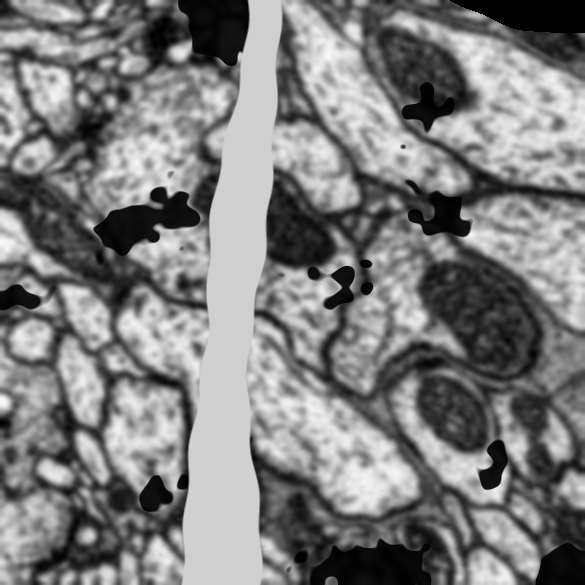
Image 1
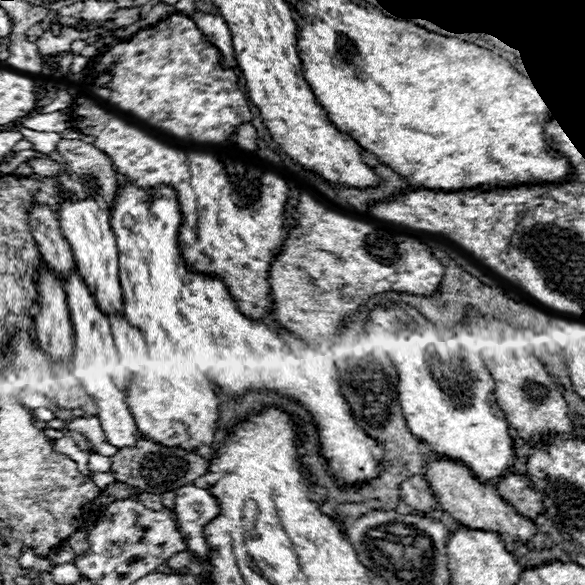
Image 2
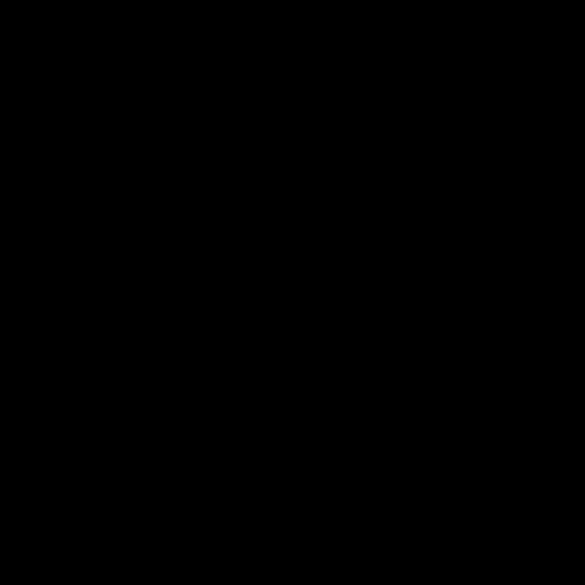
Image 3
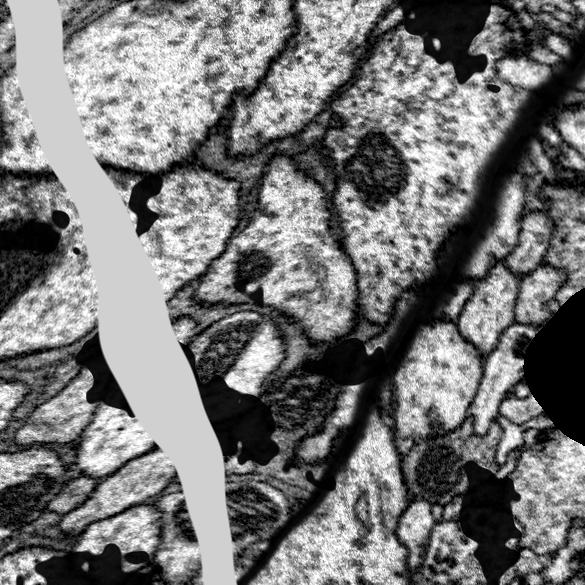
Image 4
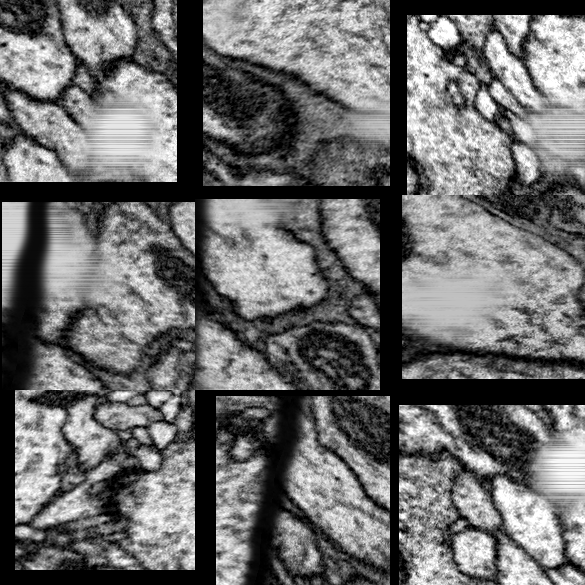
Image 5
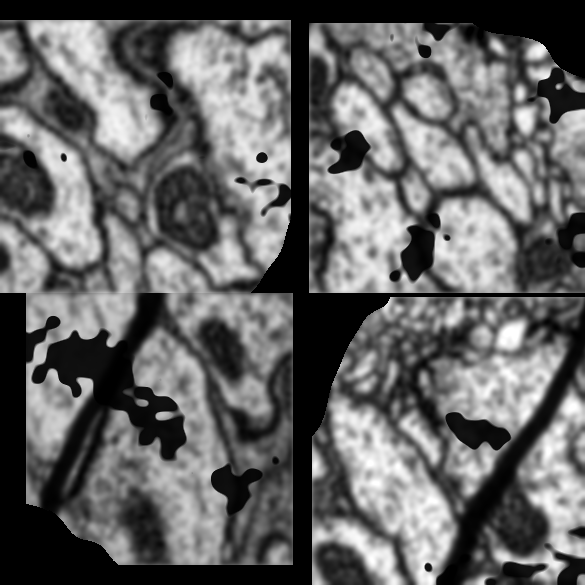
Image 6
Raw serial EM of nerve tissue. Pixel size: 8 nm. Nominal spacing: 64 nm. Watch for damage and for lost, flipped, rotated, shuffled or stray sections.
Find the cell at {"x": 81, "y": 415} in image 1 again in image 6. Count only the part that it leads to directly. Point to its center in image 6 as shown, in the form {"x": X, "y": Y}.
{"x": 436, "y": 153}

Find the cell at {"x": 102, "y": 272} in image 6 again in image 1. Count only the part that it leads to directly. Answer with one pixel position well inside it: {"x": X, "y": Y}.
{"x": 518, "y": 506}

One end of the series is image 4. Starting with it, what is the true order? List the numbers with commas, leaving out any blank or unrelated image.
4, 2, 6, 5, 1

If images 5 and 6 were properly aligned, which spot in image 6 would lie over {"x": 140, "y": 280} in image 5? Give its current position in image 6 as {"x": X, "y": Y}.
{"x": 250, "y": 330}

